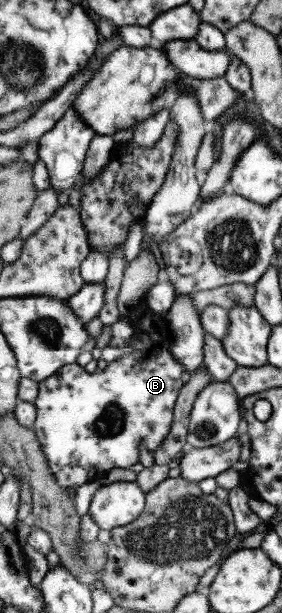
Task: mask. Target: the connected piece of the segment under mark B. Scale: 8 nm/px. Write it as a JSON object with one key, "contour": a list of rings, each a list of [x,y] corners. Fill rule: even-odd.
{"contour":[[[146,298],[140,300],[127,316],[137,331],[137,341],[132,342],[135,351],[130,355],[108,362],[104,371],[99,373],[88,373],[84,366],[78,364],[65,365],[54,376],[39,383],[39,396],[35,403],[38,420],[34,431],[48,458],[51,472],[66,489],[76,489],[98,480],[110,469],[136,465],[140,461],[142,447],[155,453],[171,432],[175,401],[184,384],[183,369],[170,352],[170,332],[163,315],[153,314],[146,303]]]}

